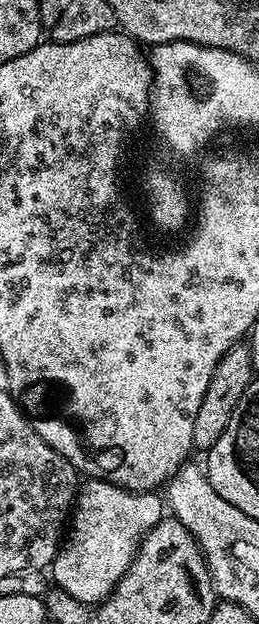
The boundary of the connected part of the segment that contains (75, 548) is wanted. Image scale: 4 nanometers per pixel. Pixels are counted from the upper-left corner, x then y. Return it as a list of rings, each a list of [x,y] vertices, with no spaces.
[[[85,480],[76,494],[66,540],[50,566],[59,589],[89,607],[103,603],[132,566],[144,537],[162,519],[162,501],[156,496],[152,491],[133,491],[109,481]]]

